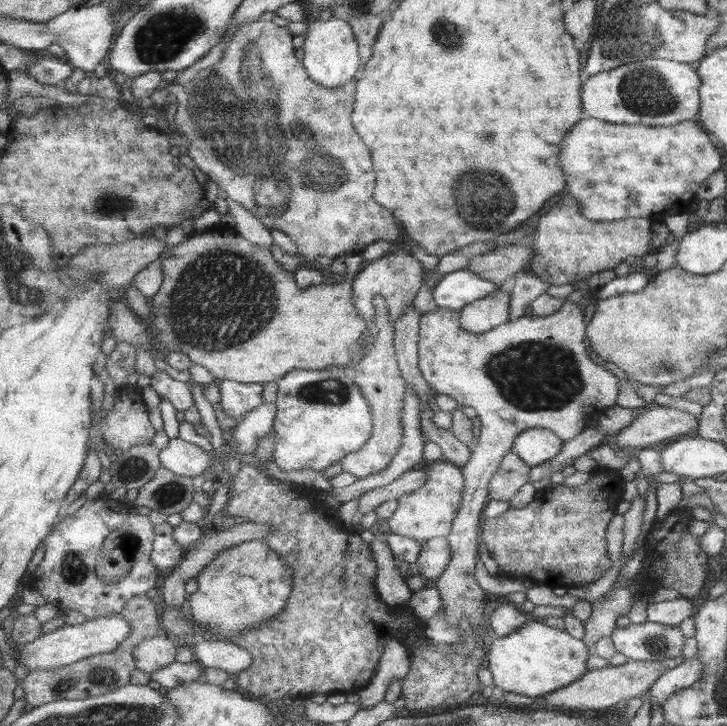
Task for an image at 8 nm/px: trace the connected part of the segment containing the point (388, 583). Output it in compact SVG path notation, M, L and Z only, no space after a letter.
M371 536L370 546L377 563L377 578L374 585L376 585L378 596L390 605L407 606L412 590L401 578L390 546L383 538L375 536Z

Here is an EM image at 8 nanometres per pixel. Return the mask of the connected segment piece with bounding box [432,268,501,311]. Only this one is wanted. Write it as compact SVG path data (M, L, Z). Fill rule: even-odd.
M466 268L446 274L432 289L432 296L438 307L456 311L470 302L490 297L500 290L498 283L482 279Z

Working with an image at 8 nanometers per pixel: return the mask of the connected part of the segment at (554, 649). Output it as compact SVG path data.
M531 617L515 632L503 638L494 637L487 647L488 668L493 676L493 684L505 692L529 697L540 697L574 683L586 672L586 661L592 654L582 640Z

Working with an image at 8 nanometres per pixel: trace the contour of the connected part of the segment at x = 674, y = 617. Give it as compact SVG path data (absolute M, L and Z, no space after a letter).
M676 598L655 602L647 606L647 620L664 624L664 626L679 627L688 617L692 617L694 603L688 598Z

